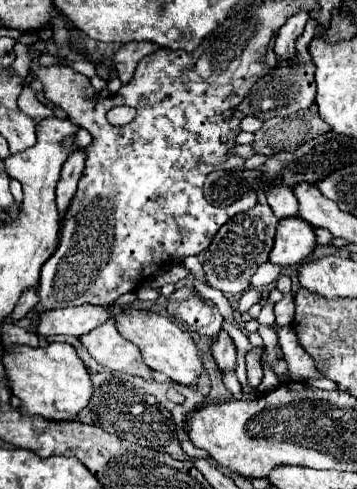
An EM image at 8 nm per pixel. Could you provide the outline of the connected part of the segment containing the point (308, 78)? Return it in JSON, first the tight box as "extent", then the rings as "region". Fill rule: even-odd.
{"extent":[241,18,317,120],"region":[[[309,18],[303,34],[299,36],[297,40],[297,62],[293,62],[291,66],[287,66],[285,62],[279,62],[277,68],[263,76],[255,86],[253,90],[245,96],[245,100],[241,102],[241,112],[243,114],[253,114],[261,120],[267,120],[267,118],[273,118],[273,116],[287,116],[287,114],[293,114],[297,110],[303,110],[303,108],[309,108],[313,102],[315,102],[315,66],[311,62],[311,56],[309,56],[309,50],[307,50],[307,44],[315,38],[317,34],[317,22],[315,18]]]}

